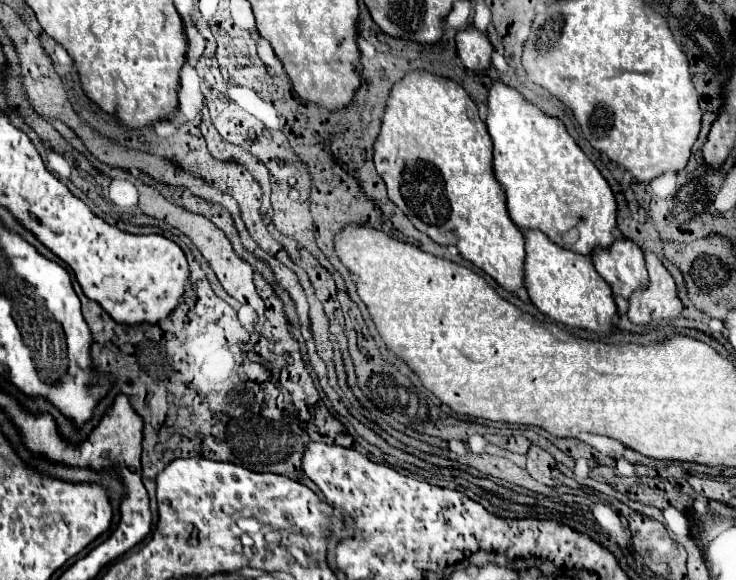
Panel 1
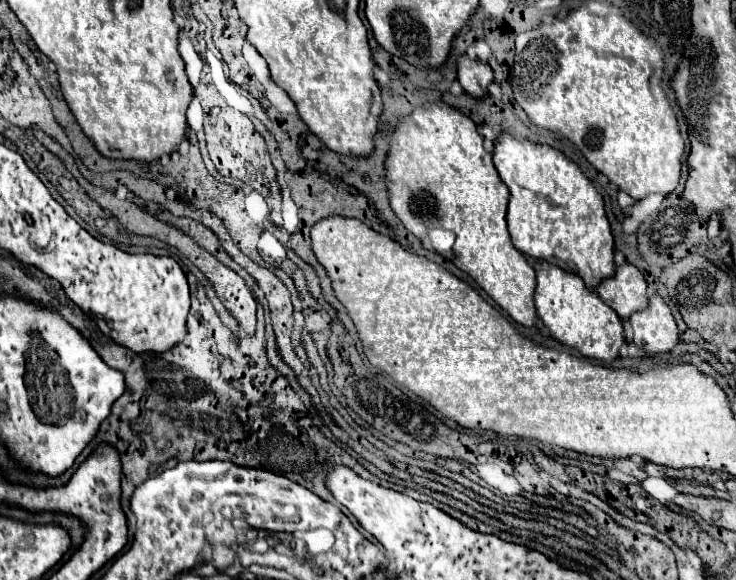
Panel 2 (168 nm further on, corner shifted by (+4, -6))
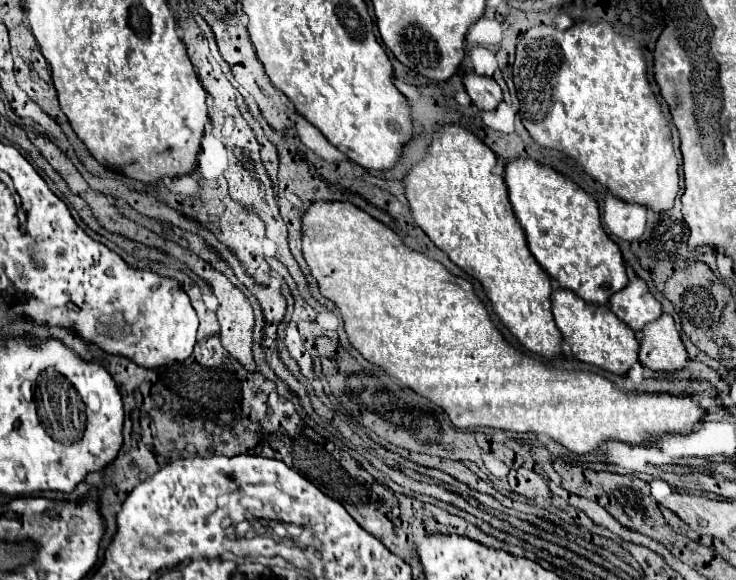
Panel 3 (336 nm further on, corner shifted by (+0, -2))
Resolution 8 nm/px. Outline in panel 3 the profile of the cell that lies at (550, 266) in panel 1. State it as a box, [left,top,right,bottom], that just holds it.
[550,287,638,375]

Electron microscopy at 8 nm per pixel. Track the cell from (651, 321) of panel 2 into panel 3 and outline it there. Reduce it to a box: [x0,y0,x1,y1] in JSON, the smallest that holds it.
[640,313,686,371]

